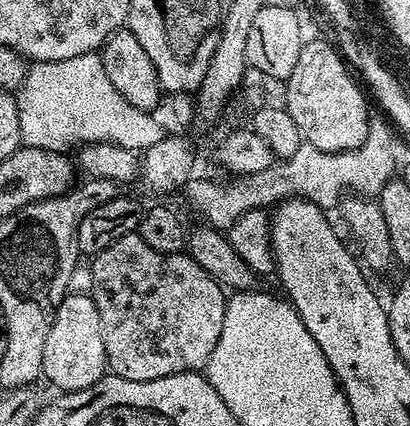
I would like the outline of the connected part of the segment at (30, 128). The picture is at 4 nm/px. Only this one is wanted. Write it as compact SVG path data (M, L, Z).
M99 53L83 54L57 62L32 62L24 77L24 83L18 87L16 103L21 143L43 150L64 152L69 149L67 146L76 148L90 142L110 142L113 146L123 146L128 126L138 125L142 118L141 110L130 105L110 82L103 57Z

